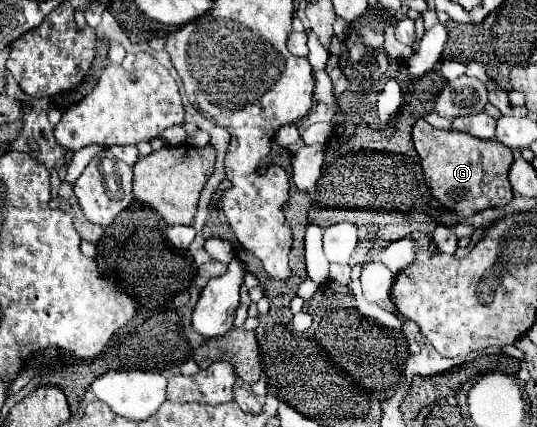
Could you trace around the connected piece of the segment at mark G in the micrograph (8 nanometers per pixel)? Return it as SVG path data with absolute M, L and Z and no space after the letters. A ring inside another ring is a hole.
M419 119L413 125L413 145L417 149L417 153L421 155L421 167L425 173L425 181L429 181L429 193L439 199L449 211L455 211L463 217L471 217L487 207L499 207L499 205L507 205L513 199L513 191L511 191L511 183L507 179L509 169L513 165L513 151L501 142L495 140L481 141L475 139L467 133L459 133L459 131L441 131L431 127L425 119Z

